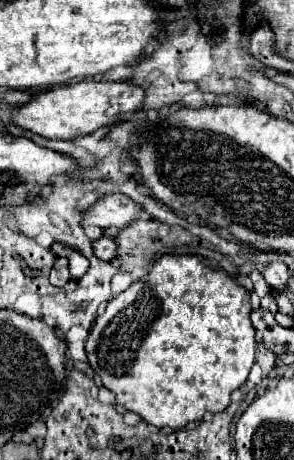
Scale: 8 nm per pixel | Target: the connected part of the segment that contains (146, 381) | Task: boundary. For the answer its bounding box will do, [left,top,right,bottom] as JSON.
[86,254,256,430]

